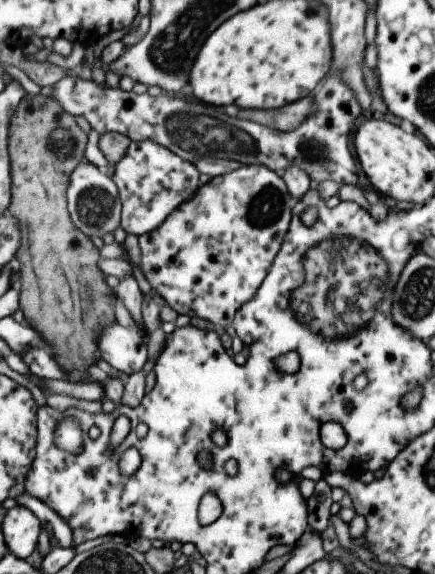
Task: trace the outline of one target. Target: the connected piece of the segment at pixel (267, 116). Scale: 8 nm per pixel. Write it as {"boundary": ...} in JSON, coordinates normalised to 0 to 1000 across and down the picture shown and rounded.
{"boundary":[[[699,169],[692,176],[678,176],[632,193],[549,193],[545,204],[586,211],[591,218],[605,218],[605,221],[667,230],[706,204],[706,197],[715,197],[715,176],[720,176],[715,169]]]}

